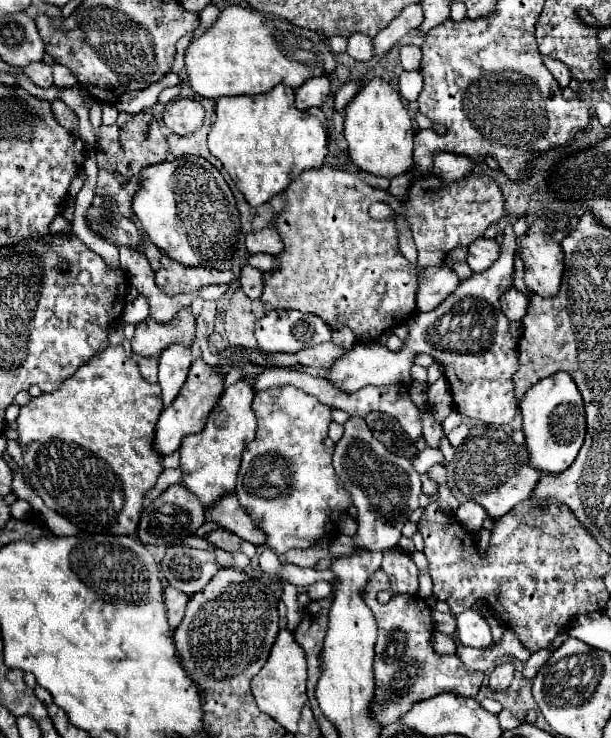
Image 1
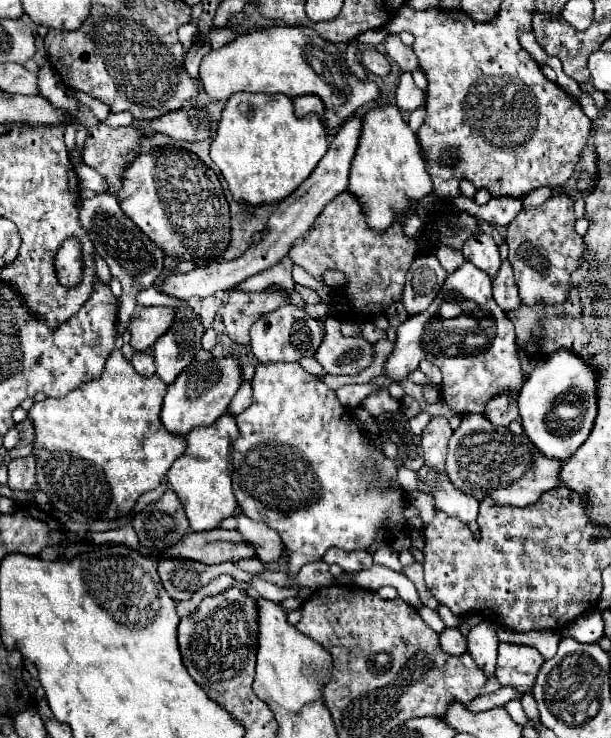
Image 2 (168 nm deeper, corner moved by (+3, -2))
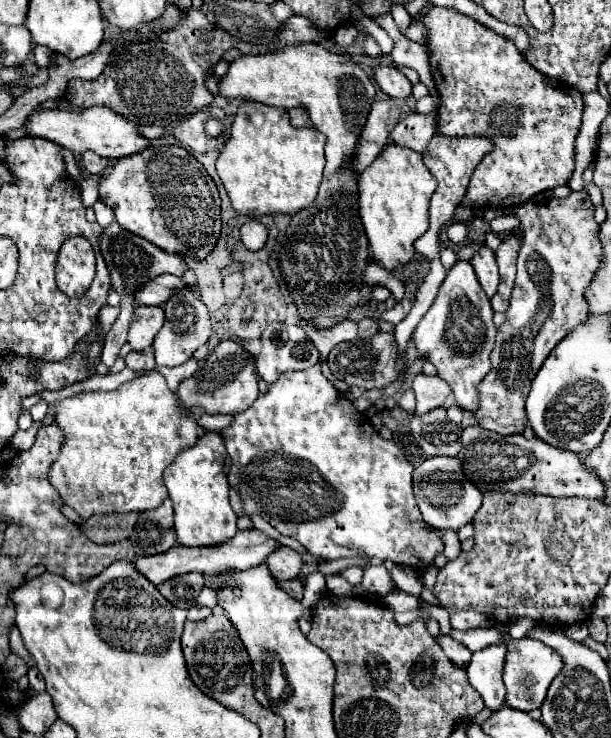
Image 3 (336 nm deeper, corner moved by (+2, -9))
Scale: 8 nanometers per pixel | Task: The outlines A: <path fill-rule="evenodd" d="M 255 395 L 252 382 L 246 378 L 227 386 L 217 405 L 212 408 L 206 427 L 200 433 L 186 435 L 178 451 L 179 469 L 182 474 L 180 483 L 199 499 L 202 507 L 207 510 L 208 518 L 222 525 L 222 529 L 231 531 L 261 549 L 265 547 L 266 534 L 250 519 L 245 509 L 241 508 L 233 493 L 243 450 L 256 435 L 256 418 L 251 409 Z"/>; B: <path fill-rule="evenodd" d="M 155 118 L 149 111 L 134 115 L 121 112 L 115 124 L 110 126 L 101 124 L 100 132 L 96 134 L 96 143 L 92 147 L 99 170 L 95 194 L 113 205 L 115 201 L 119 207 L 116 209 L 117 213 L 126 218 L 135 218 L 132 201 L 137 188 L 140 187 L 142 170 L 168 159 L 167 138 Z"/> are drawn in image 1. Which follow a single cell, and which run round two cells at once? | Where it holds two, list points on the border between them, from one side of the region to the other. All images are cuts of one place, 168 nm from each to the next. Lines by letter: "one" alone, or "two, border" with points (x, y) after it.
A: two, border (232, 493), (223, 495), (207, 511)
B: one

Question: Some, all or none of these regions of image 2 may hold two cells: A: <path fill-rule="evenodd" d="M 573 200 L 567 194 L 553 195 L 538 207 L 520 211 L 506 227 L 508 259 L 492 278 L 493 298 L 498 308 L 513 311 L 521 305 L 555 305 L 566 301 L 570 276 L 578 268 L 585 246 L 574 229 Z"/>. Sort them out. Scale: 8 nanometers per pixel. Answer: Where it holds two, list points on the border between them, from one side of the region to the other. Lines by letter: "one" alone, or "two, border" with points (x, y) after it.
A: two, border (507, 259), (512, 269), (512, 275), (522, 304)

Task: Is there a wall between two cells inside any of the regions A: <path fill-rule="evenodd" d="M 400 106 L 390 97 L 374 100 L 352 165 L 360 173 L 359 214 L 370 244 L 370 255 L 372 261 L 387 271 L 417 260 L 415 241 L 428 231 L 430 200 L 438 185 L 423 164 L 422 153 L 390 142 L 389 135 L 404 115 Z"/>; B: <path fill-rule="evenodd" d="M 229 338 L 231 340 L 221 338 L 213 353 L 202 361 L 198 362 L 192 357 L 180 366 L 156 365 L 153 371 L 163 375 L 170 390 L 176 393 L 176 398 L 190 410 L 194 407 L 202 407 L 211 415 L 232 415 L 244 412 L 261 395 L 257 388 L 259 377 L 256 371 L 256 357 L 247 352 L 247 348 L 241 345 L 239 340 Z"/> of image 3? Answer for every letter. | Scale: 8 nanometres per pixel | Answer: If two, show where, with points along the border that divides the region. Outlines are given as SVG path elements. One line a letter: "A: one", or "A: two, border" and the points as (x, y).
A: two, border (389, 141), (378, 156), (361, 173)
B: two, border (198, 362), (197, 368), (178, 386), (176, 393)

